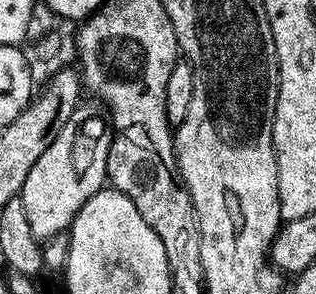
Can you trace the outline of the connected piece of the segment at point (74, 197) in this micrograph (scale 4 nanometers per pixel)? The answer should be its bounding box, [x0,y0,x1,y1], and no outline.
[19,102,113,242]

